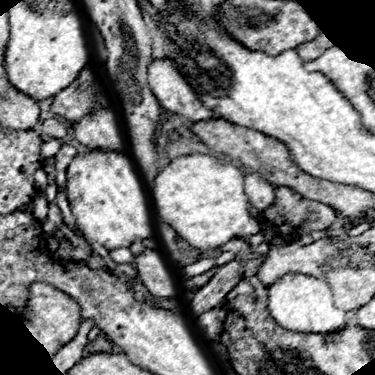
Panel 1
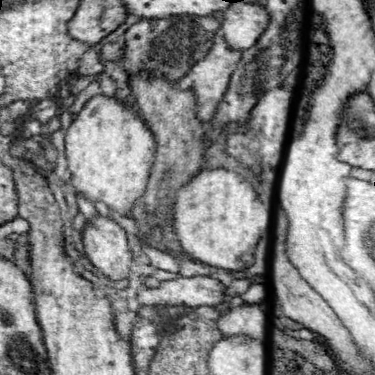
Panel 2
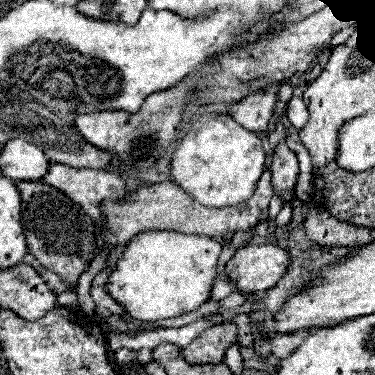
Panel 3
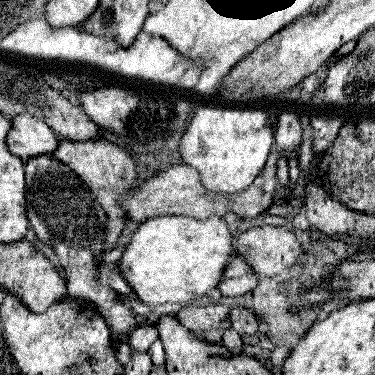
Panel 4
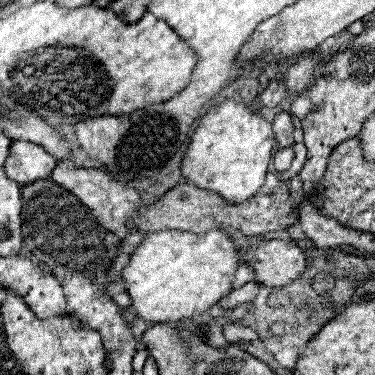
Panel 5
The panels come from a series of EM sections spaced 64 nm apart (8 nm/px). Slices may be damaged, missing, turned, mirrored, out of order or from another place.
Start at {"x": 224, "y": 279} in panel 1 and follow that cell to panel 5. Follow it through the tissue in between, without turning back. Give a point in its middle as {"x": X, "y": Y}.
{"x": 284, "y": 130}

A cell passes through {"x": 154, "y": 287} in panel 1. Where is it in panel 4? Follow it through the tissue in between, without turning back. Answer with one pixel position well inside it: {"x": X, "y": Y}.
{"x": 268, "y": 250}

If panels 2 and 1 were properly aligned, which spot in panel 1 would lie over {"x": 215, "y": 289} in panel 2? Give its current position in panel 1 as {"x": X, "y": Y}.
{"x": 244, "y": 260}

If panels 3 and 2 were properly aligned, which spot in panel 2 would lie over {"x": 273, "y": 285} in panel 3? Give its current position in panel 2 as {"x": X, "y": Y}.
{"x": 92, "y": 268}

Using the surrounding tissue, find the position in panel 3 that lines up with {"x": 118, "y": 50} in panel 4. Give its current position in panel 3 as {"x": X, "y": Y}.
{"x": 123, "y": 27}

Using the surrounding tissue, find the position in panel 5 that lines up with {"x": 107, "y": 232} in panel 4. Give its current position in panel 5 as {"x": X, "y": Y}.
{"x": 104, "y": 248}

